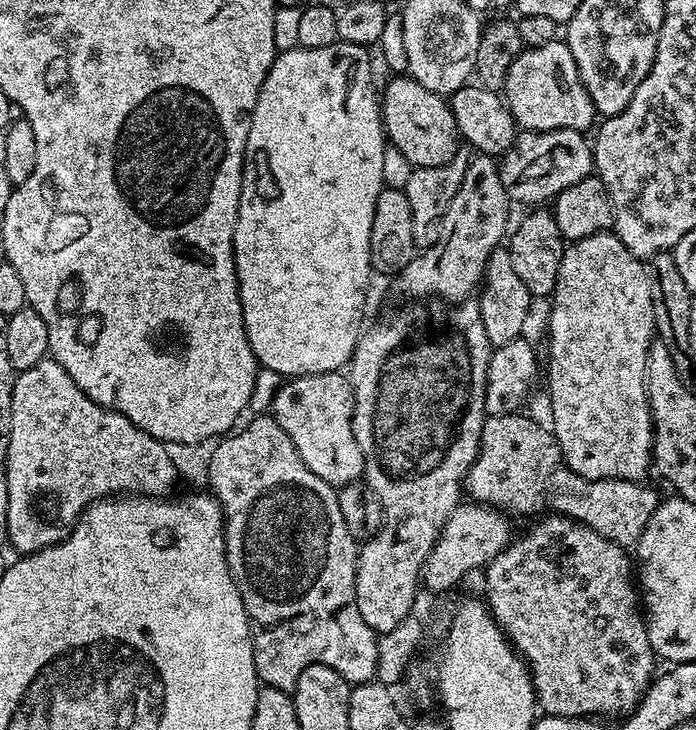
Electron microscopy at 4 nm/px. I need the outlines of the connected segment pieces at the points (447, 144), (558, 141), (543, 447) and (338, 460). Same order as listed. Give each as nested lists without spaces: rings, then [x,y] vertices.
[[[396,74],[391,79],[393,88],[382,100],[384,127],[391,145],[412,163],[413,168],[442,166],[450,162],[462,148],[451,103],[434,90],[416,83],[411,75]]]
[[[546,130],[545,132],[521,131],[514,146],[504,153],[499,161],[500,173],[509,197],[520,204],[540,206],[543,200],[551,201],[566,186],[582,182],[582,178],[593,175],[593,145],[584,132],[574,130]]]
[[[511,412],[501,416],[488,416],[484,422],[484,430],[480,439],[480,453],[468,471],[466,492],[477,504],[487,504],[499,508],[505,514],[517,512],[526,516],[530,512],[543,513],[551,510],[556,514],[569,516],[577,524],[585,524],[602,534],[607,540],[621,546],[639,545],[640,535],[646,530],[652,515],[662,501],[661,494],[655,492],[648,482],[639,480],[591,480],[582,478],[582,474],[572,472],[564,462],[564,455],[560,443],[556,440],[556,433],[551,427],[539,424],[536,420],[524,416],[520,412]]]
[[[341,371],[293,377],[281,385],[273,402],[273,419],[291,436],[307,468],[335,488],[361,479],[364,473],[364,454],[353,434],[355,405],[355,388]]]

